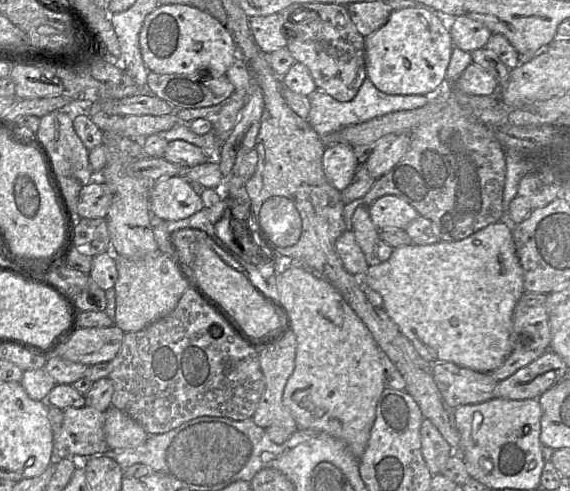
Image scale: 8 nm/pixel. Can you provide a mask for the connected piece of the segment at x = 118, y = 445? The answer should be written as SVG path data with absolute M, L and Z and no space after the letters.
M115 406L105 411L104 433L110 450L134 449L146 443L149 434Z

